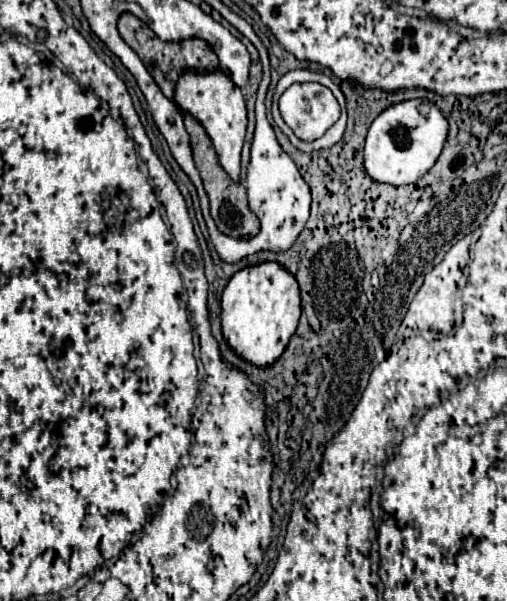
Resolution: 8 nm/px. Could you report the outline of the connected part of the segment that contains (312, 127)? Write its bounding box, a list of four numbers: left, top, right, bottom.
[279,84,339,142]

